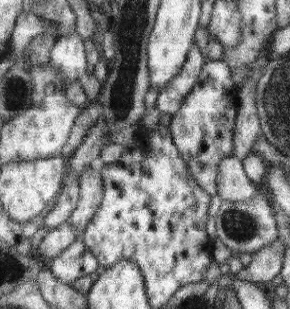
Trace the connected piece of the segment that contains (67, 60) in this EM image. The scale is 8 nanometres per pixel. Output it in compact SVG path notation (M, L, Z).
M79 32L61 36L51 51L51 61L59 65L66 75L80 80L92 63L89 60L86 38Z

